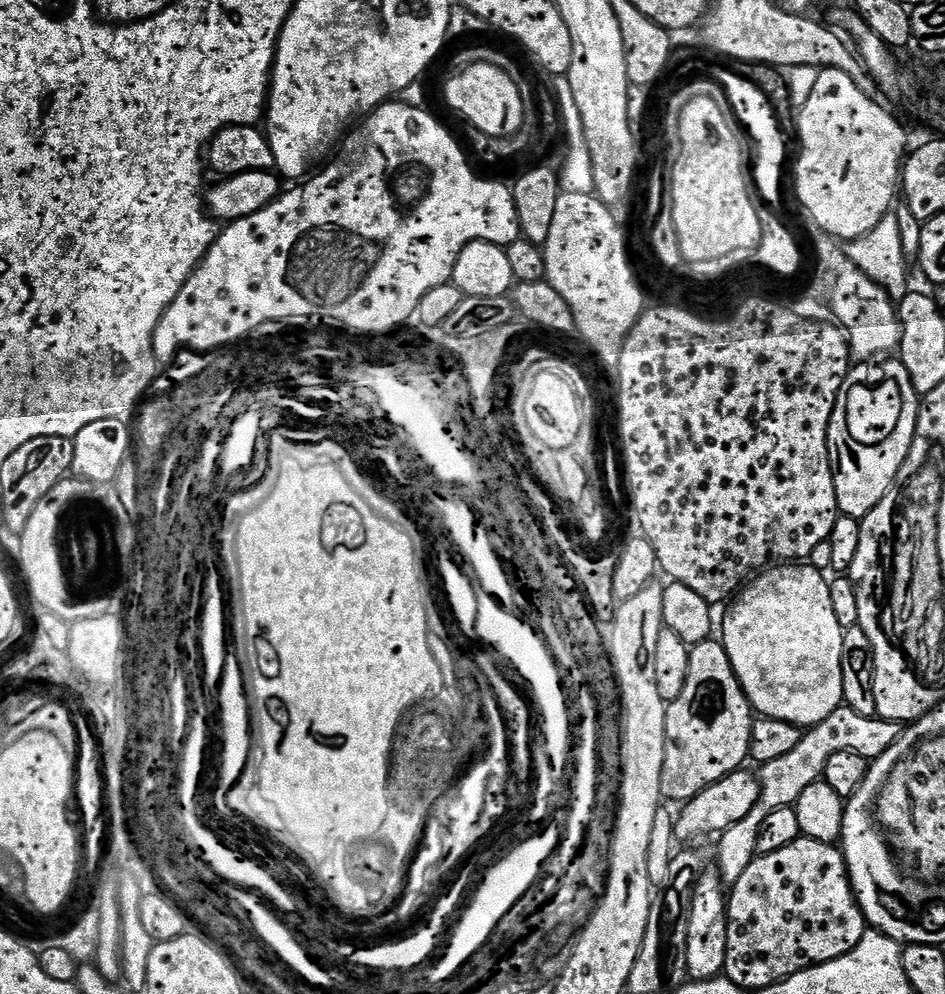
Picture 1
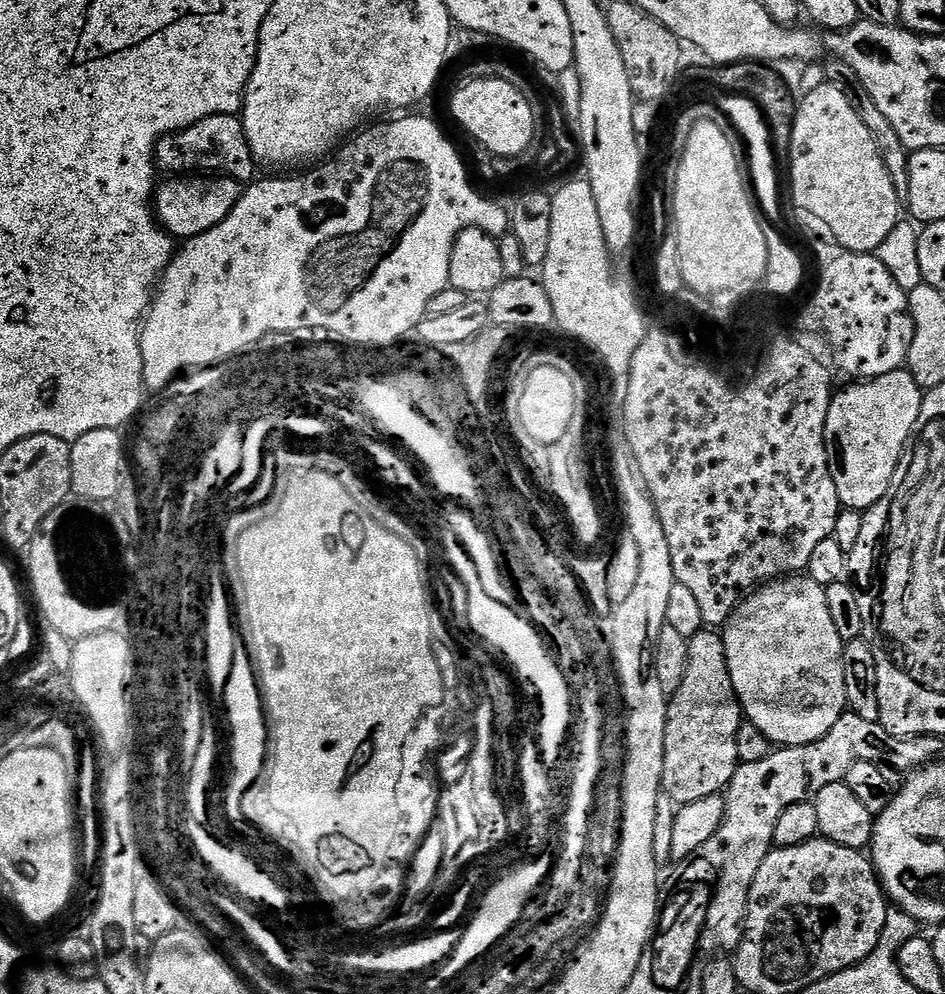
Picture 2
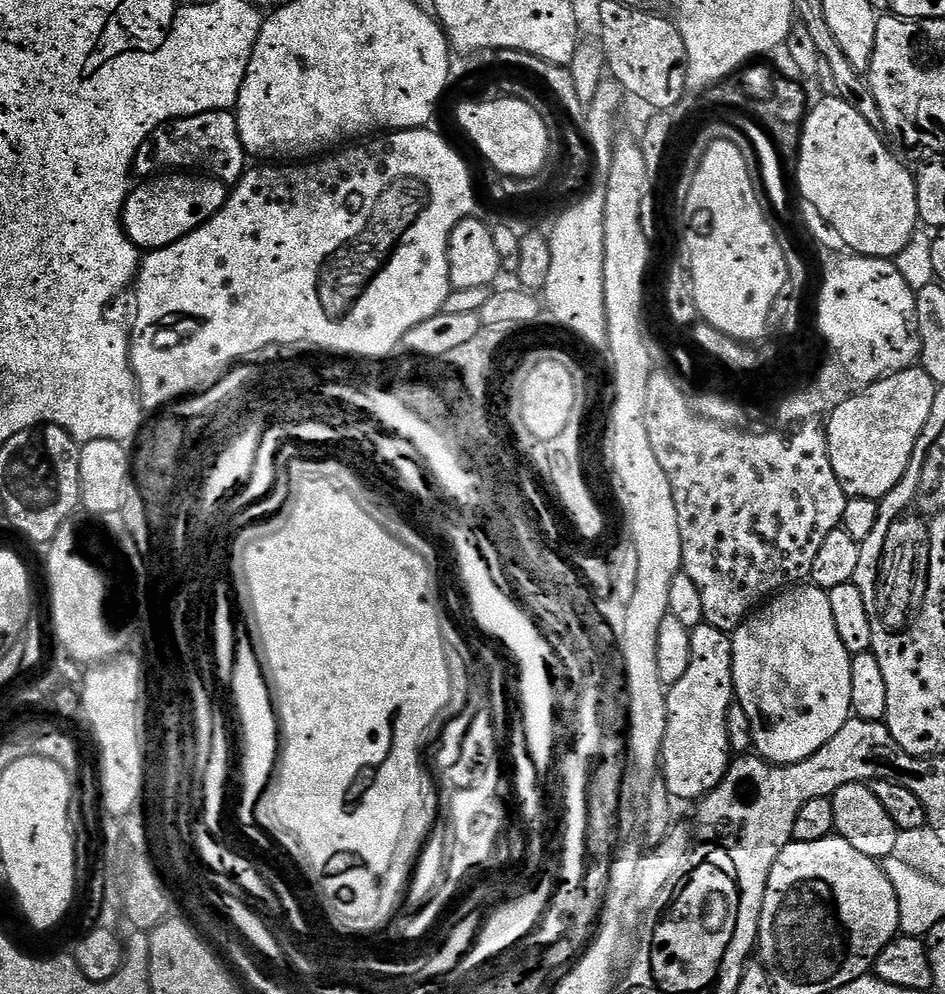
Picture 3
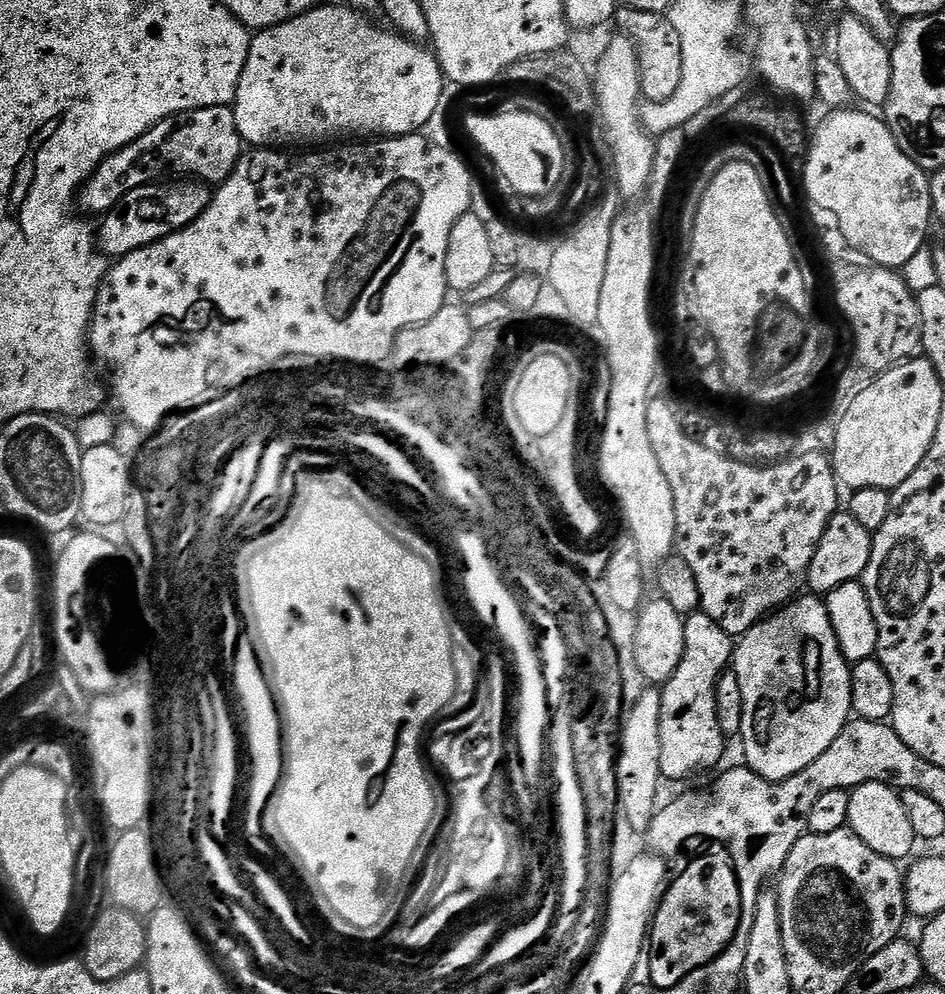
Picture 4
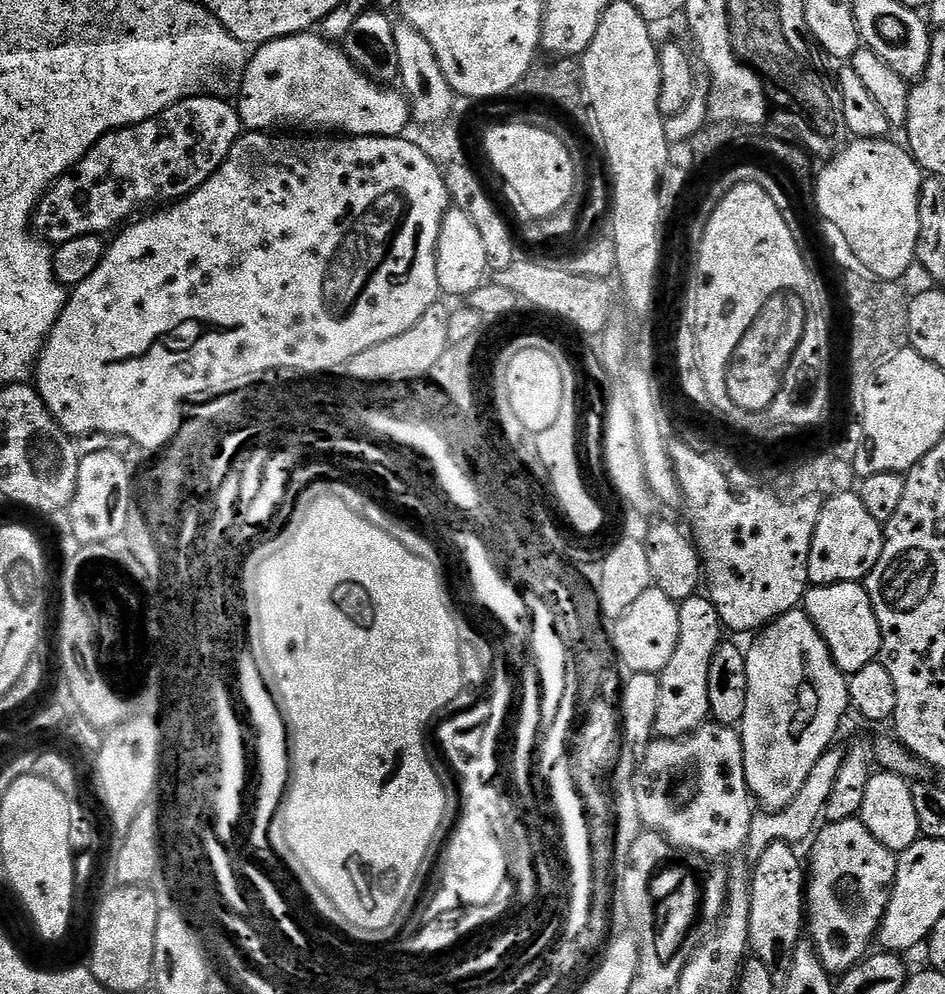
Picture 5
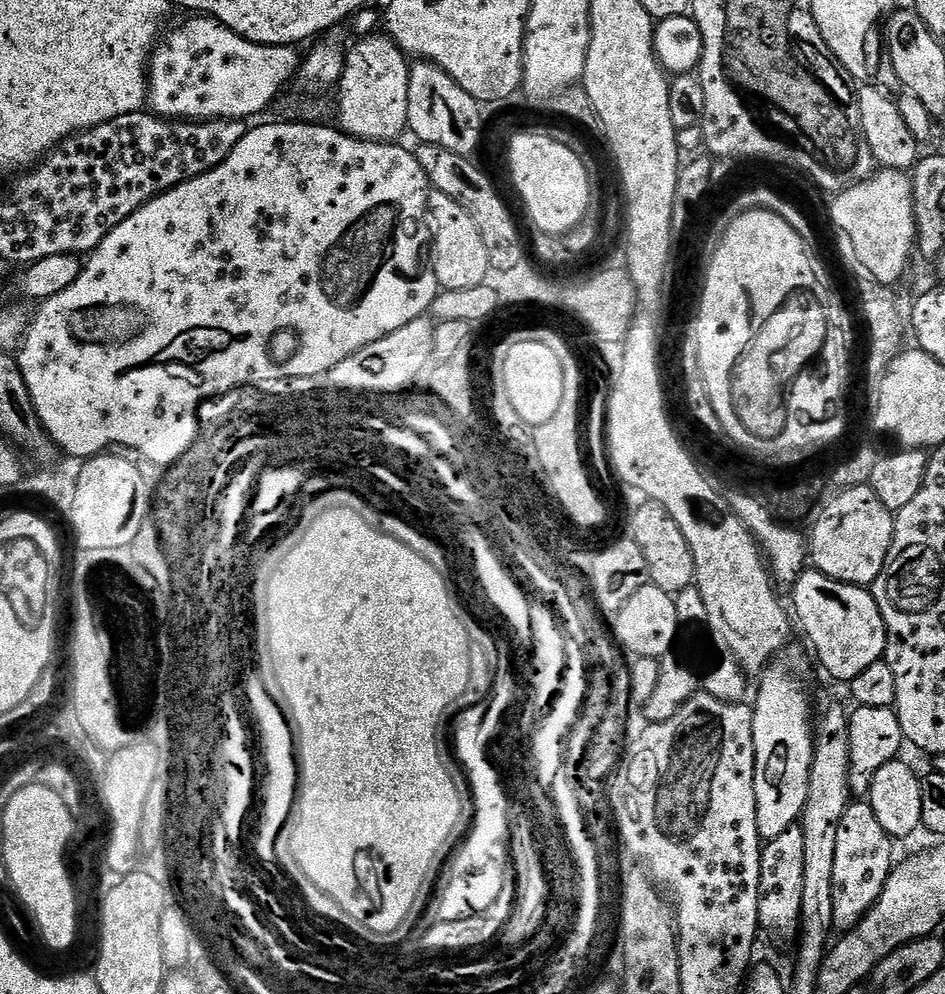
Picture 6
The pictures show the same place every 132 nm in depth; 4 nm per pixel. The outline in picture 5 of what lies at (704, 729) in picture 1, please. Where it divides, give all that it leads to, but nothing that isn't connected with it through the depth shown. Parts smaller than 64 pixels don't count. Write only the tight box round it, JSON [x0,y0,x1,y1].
[654,594,722,740]

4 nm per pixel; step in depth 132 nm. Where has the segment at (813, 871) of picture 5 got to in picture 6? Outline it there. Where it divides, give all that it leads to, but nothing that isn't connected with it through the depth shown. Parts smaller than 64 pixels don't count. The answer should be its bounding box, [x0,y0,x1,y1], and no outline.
[832,802,893,933]

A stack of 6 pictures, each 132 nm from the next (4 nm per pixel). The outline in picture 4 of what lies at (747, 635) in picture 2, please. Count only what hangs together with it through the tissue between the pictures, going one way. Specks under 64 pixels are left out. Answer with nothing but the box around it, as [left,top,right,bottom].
[730,594,852,780]

